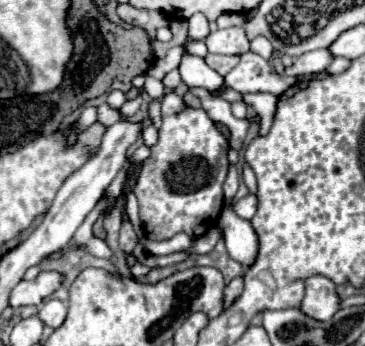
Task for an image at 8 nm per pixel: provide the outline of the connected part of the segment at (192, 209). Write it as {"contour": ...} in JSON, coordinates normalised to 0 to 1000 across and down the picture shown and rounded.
{"contour":[[[477,260],[444,277],[444,364],[433,410],[389,468],[373,520],[384,636],[411,694],[460,694],[488,671],[537,688],[592,653],[614,595],[608,532],[625,497],[619,399],[597,382],[553,312],[499,306],[499,277]]]}

